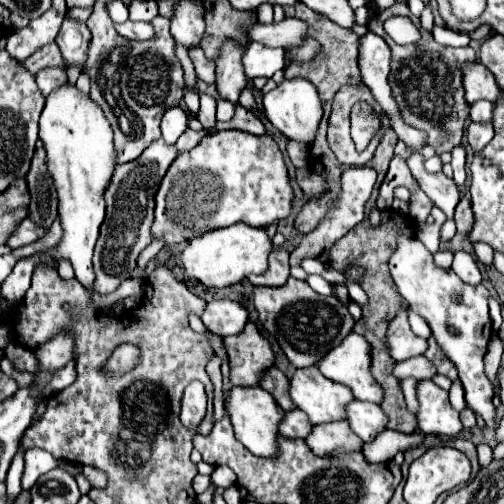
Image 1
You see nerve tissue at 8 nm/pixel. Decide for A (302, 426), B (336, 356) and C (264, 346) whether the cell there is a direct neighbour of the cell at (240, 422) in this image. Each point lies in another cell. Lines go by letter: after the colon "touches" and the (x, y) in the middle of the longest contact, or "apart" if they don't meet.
A: touches (280, 423)
B: apart
C: touches (244, 386)

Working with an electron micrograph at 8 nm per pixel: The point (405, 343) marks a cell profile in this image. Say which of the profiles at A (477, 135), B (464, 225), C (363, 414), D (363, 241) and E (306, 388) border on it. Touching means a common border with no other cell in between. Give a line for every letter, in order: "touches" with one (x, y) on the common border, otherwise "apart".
A: apart
B: apart
C: apart
D: touches (386, 334)
E: apart

